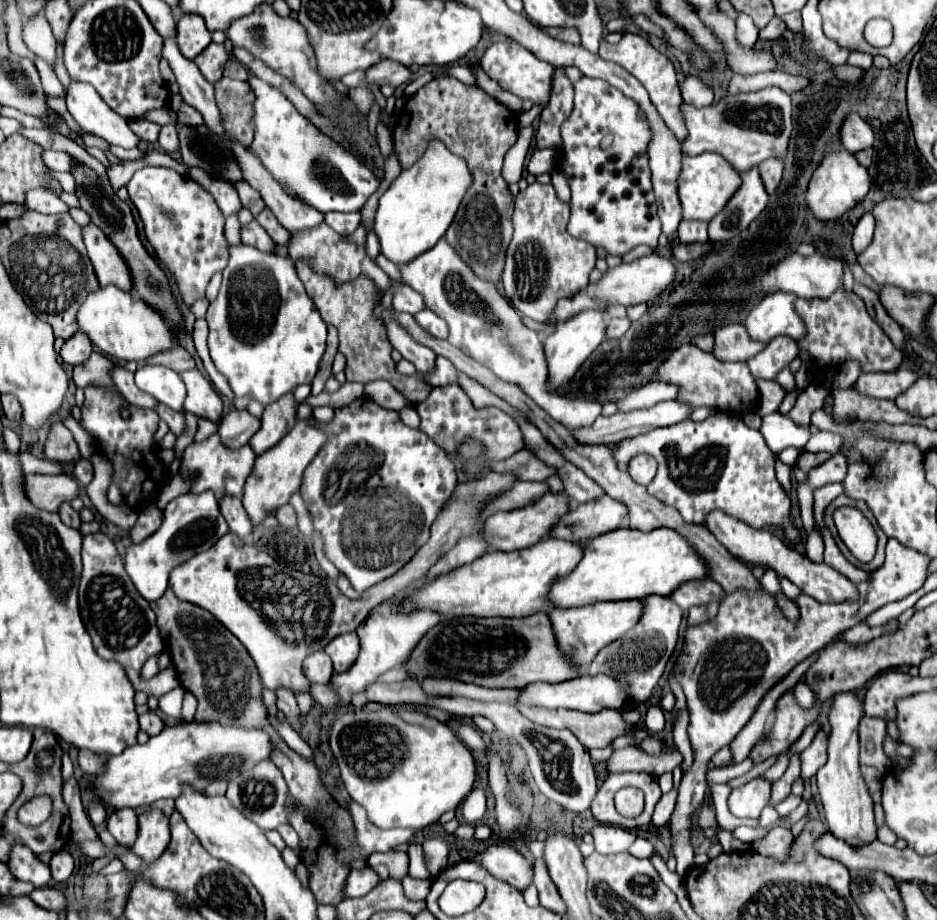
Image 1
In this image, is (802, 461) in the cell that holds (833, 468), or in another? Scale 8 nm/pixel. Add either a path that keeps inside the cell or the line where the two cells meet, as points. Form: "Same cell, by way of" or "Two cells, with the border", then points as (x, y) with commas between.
Two cells, with the border (805, 474), (811, 468), (815, 468), (815, 466), (819, 466), (819, 464), (828, 460), (832, 455)

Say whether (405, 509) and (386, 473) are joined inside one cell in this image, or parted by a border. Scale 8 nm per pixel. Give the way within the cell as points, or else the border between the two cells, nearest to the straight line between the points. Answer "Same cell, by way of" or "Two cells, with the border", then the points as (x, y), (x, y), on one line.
Same cell, by way of (395, 491)

